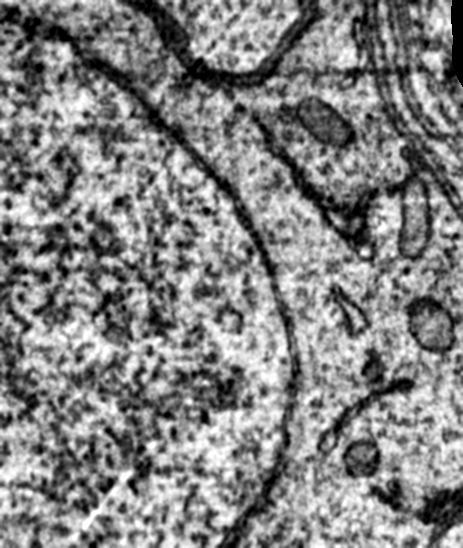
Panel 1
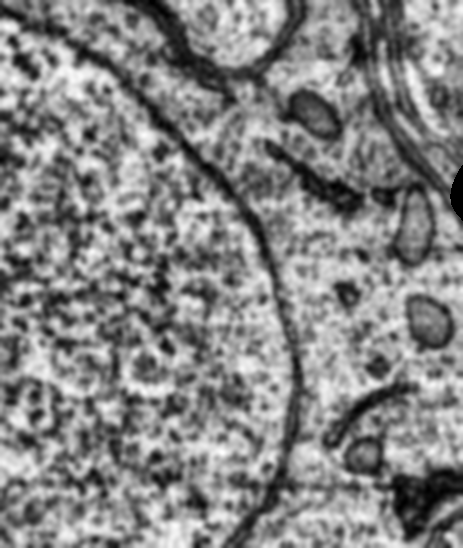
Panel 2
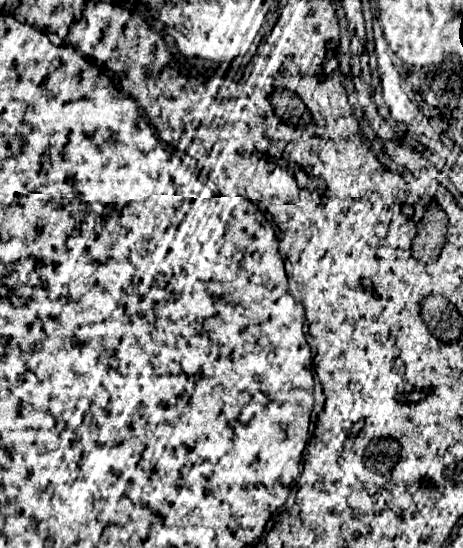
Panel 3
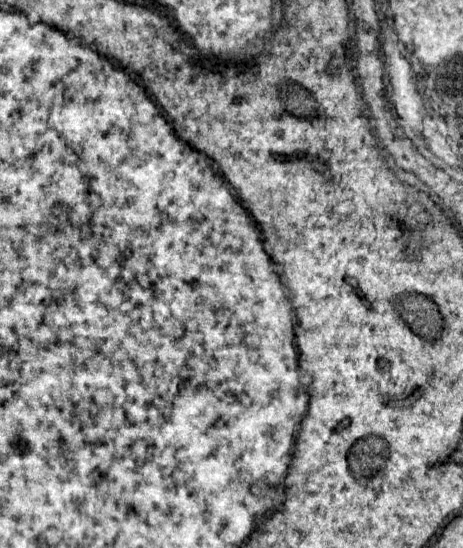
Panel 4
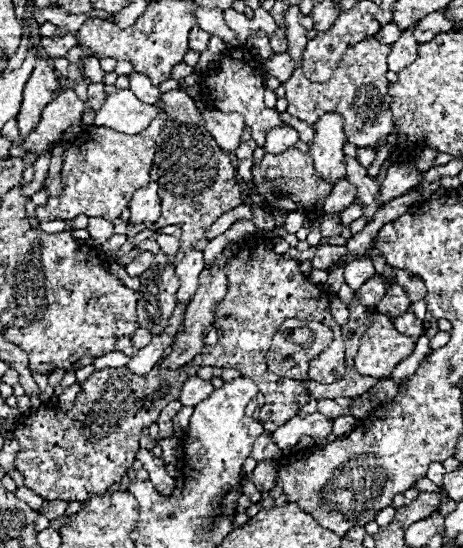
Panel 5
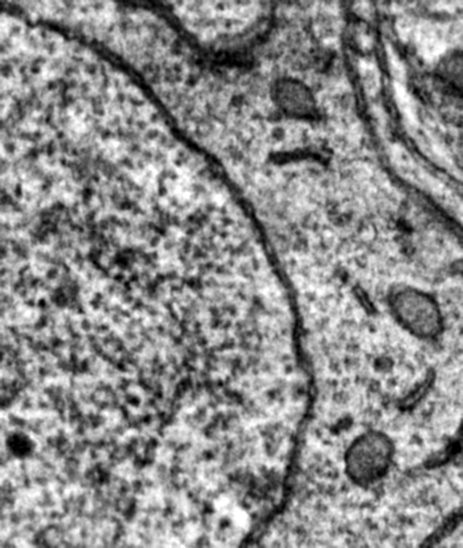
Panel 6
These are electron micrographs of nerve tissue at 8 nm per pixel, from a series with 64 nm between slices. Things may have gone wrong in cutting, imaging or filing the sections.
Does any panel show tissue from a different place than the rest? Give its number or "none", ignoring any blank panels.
5

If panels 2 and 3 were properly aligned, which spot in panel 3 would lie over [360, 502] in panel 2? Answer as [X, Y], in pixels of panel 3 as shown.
[376, 502]

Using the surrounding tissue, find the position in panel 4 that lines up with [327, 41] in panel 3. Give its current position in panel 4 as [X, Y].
[343, 41]

